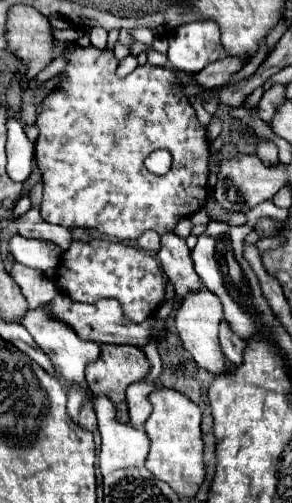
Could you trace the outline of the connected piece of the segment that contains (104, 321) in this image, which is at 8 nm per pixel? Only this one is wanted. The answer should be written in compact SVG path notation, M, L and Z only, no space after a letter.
M57 294L57 298L53 298L49 302L49 312L53 316L57 316L59 320L67 322L69 326L75 328L75 332L83 338L83 340L91 340L97 344L133 344L143 348L147 342L153 340L153 330L155 324L159 322L159 318L153 314L151 320L143 322L143 324L135 324L129 318L125 318L123 308L117 300L99 300L95 304L83 304L83 302L75 302L71 298L67 298L65 294Z

